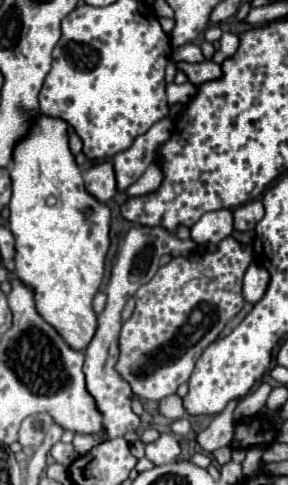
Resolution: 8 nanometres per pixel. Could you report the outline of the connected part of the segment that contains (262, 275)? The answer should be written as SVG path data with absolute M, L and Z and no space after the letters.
M250 265L246 275L244 275L244 285L242 285L242 297L248 303L256 303L262 299L262 295L266 293L270 275L266 269L258 267L258 265Z

